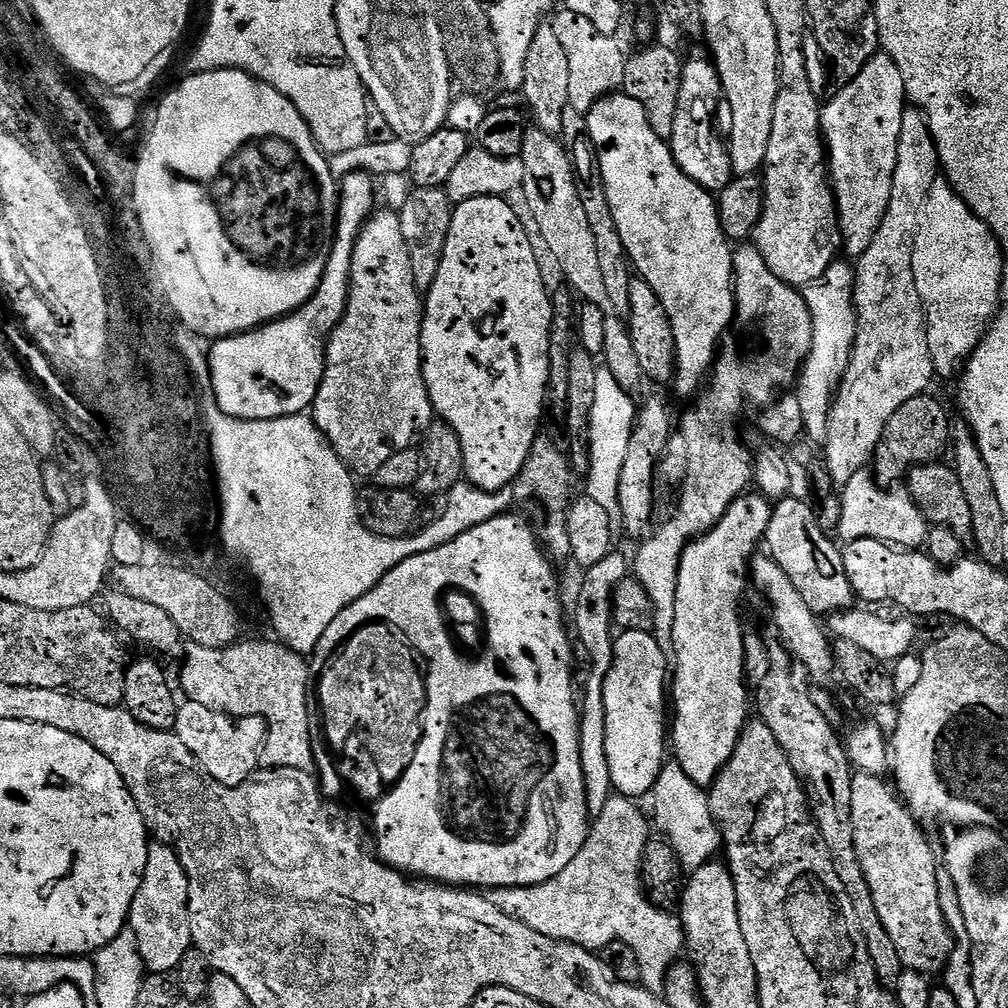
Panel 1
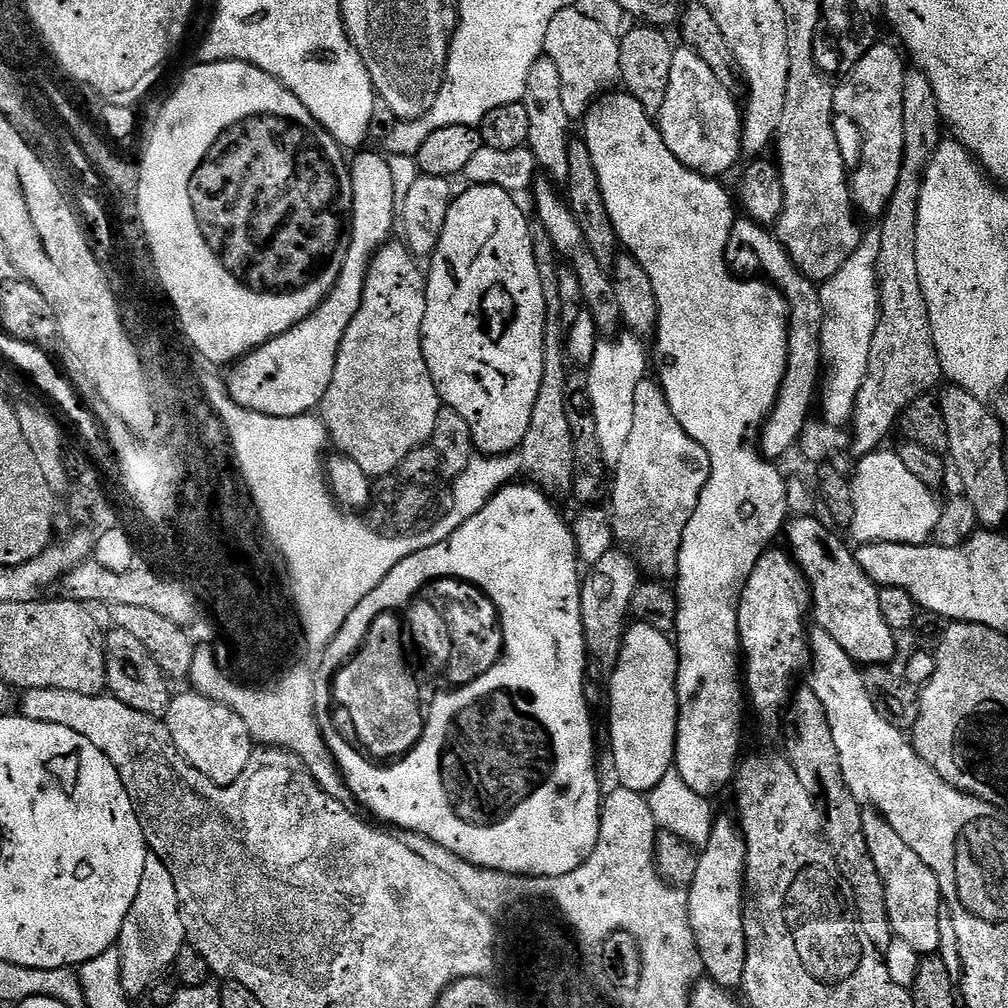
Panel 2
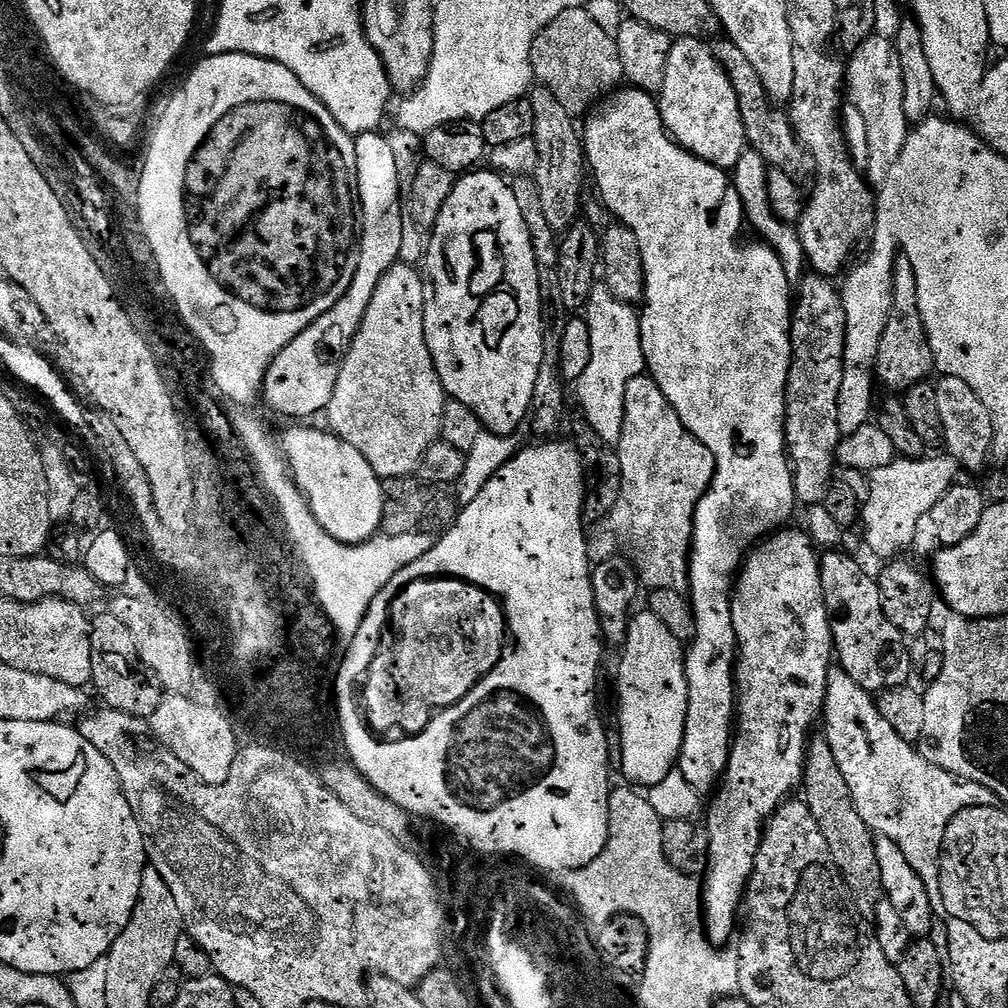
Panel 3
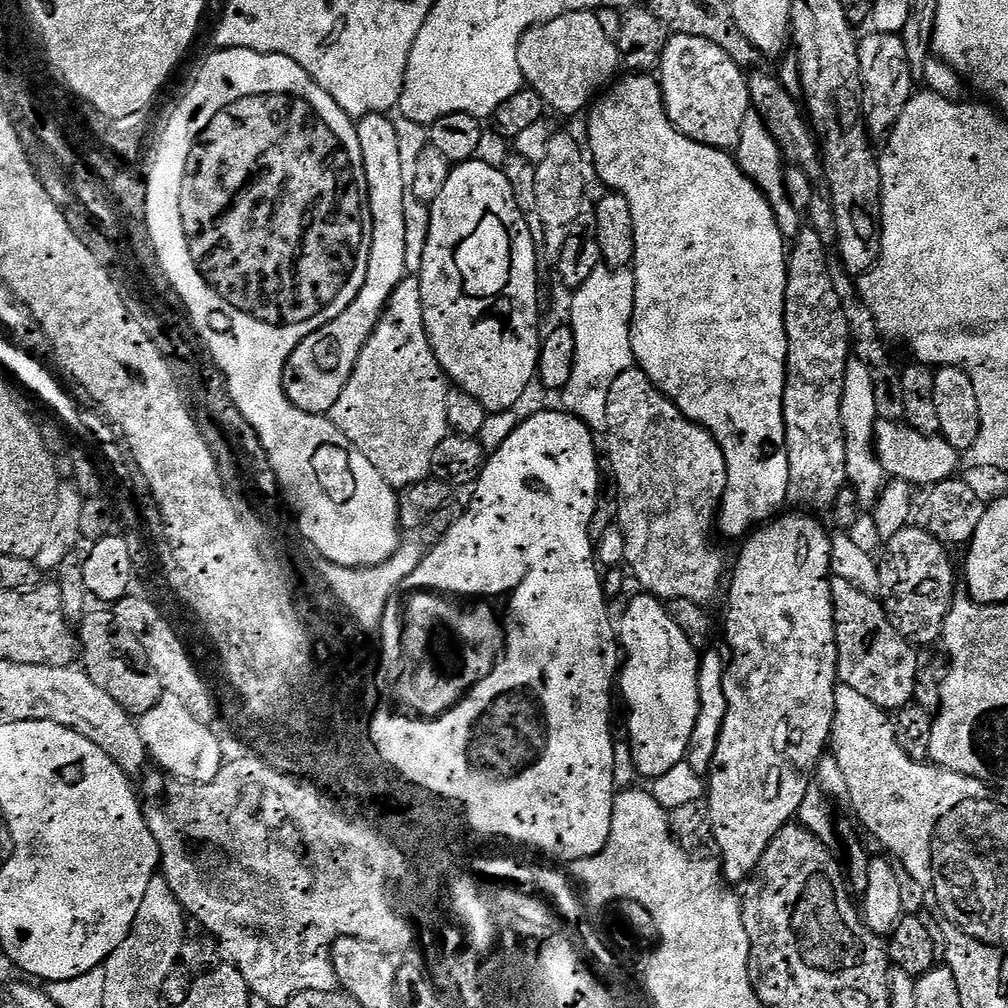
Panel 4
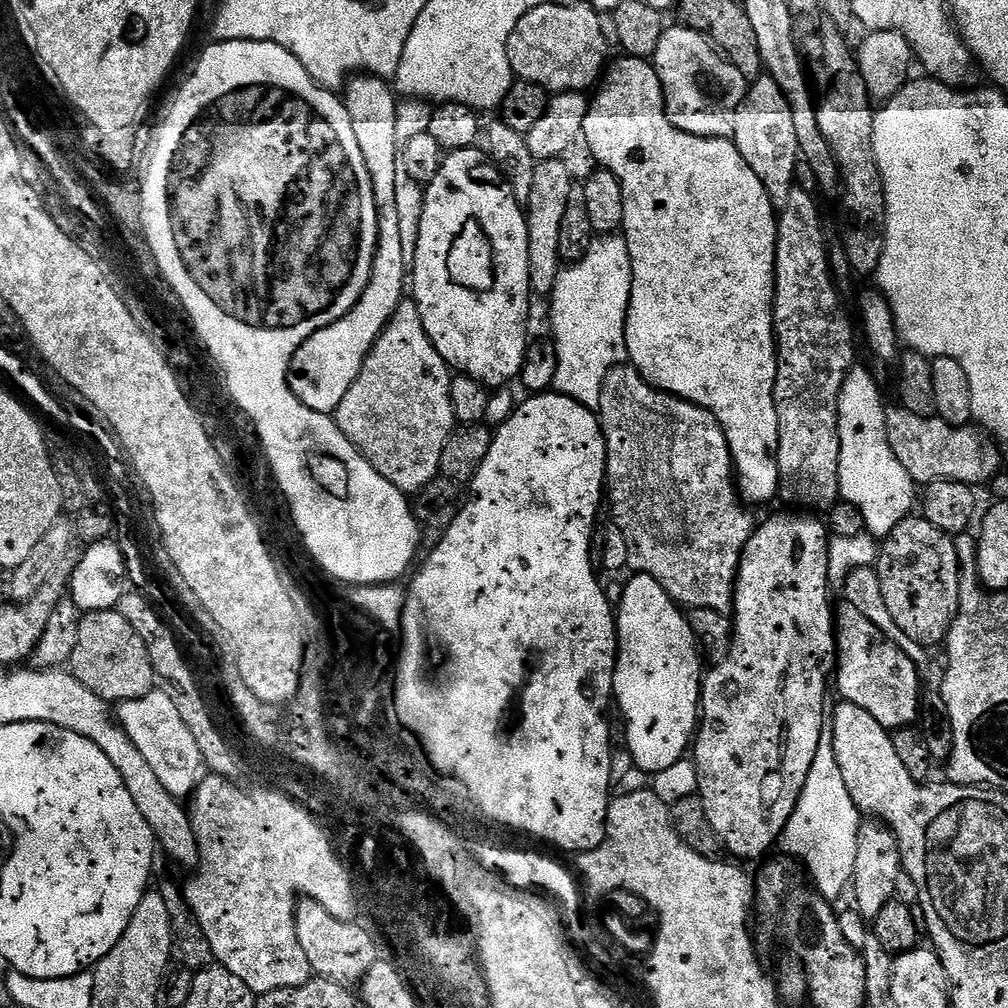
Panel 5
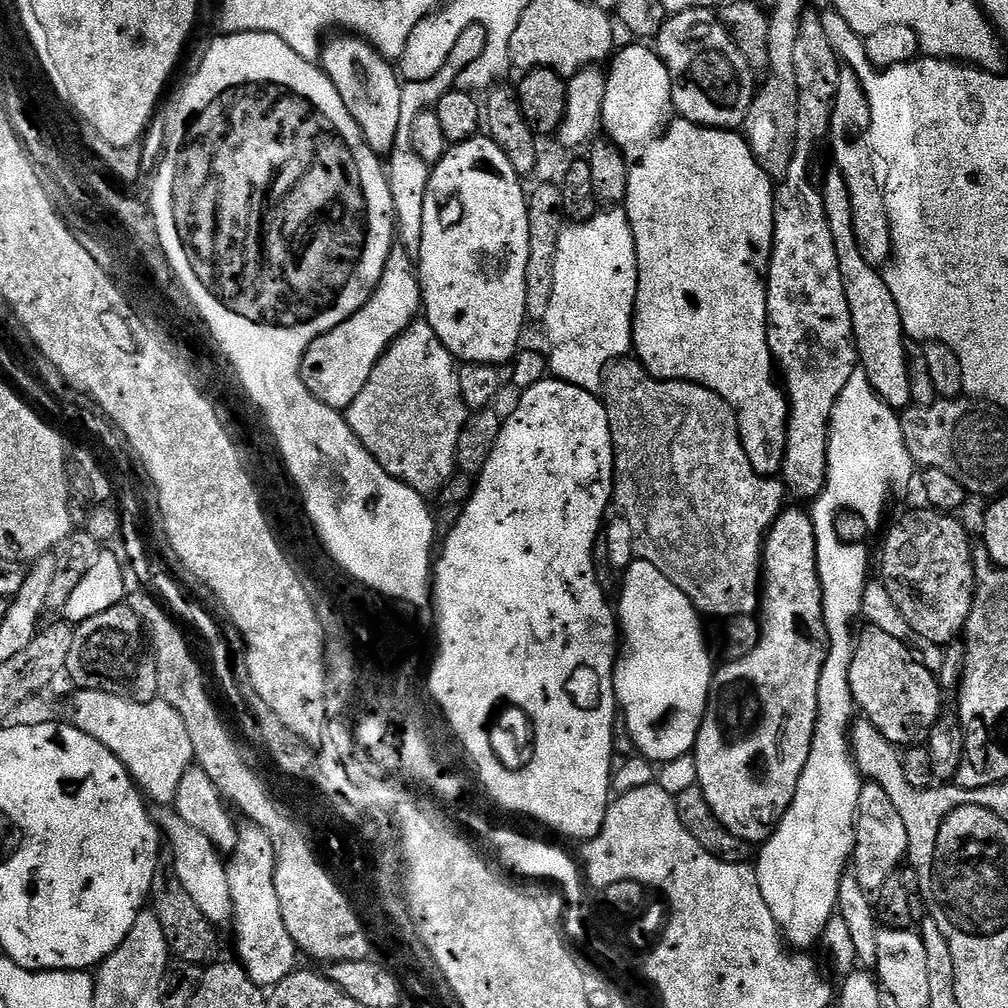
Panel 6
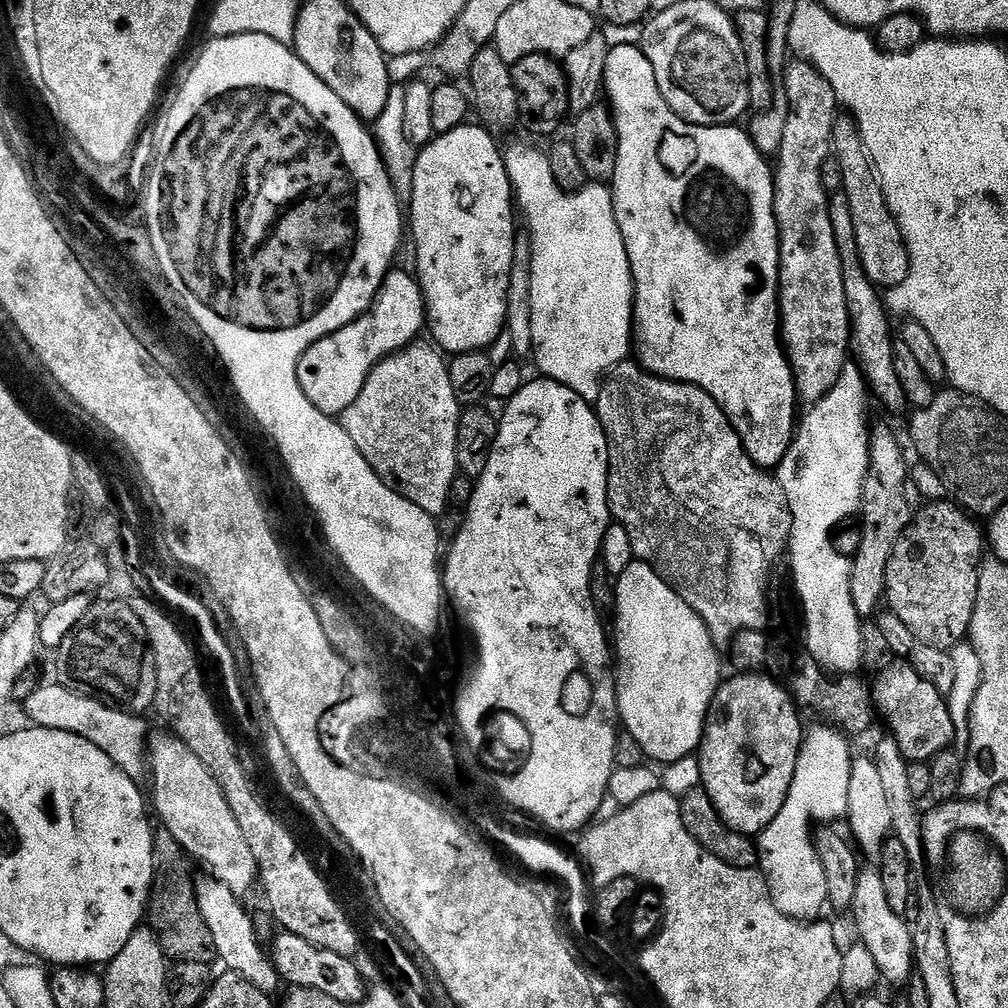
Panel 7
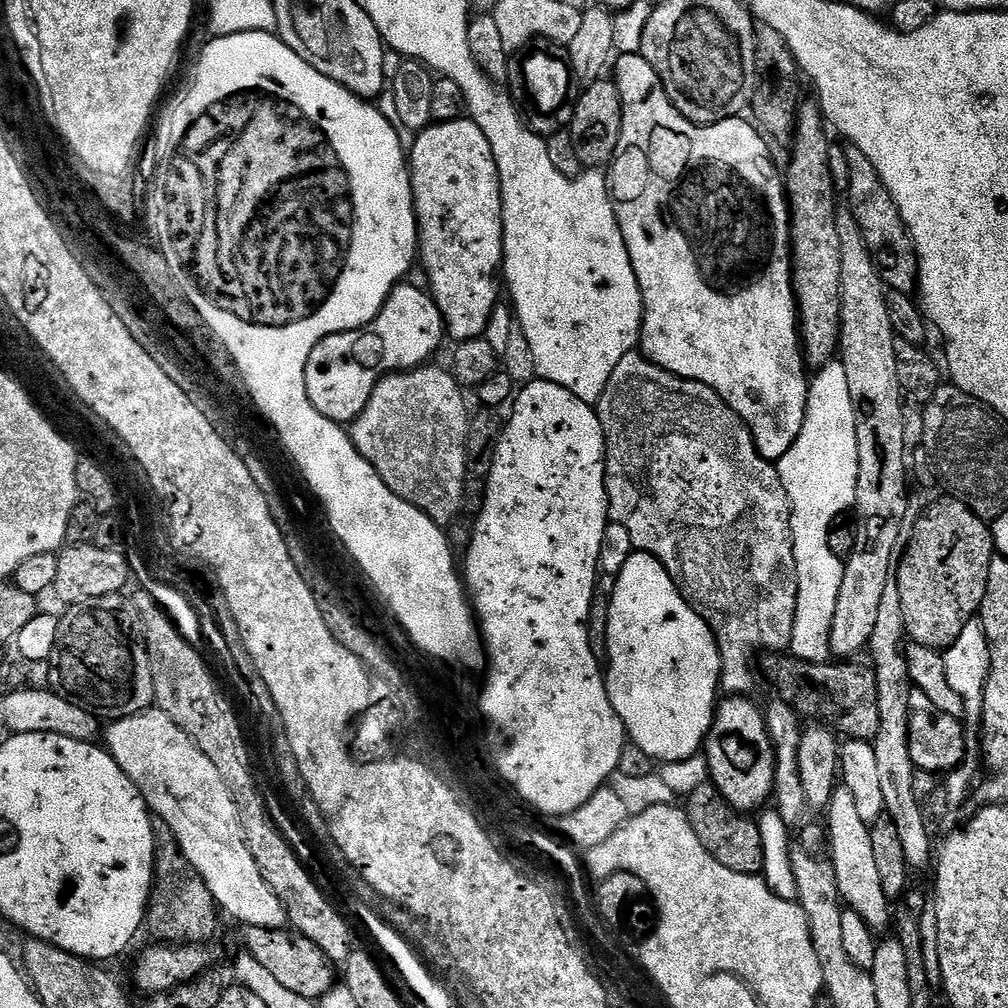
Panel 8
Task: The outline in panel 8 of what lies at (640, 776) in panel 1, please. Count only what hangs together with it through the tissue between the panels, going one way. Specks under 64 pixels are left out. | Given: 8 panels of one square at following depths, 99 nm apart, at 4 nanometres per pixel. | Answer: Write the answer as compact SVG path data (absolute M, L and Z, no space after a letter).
M633 551L632 556L626 562L626 566L622 566L620 575L615 577L613 584L616 585L610 588L611 600L609 602L606 679L610 702L614 706L618 718L622 718L627 739L631 743L638 745L642 750L646 750L646 754L650 754L653 760L663 762L664 764L678 762L679 760L695 756L705 747L708 732L712 728L712 720L716 717L716 709L718 707L718 693L720 692L720 651L716 645L714 634L706 621L686 602L686 598L682 598L678 586L670 578L666 566L662 566L662 562L658 562L658 558L654 558L648 552Z

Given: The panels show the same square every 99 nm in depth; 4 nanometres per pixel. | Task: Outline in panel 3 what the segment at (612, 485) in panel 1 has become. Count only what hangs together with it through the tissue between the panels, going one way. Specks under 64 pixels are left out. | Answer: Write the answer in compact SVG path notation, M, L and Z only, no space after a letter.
M596 286L586 305L586 319L590 332L590 362L586 374L575 381L574 388L584 407L583 419L605 444L615 446L620 443L622 434L626 386L630 378L641 375L646 368L640 342L640 317L633 305L616 300L608 288Z

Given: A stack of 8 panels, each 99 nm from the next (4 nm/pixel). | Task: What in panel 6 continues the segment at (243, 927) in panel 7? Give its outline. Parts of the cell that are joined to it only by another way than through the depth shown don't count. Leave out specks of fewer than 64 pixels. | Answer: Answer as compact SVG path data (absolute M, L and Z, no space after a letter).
M157 807L154 812L154 823L166 841L167 851L168 848L172 851L170 859L172 868L176 871L175 880L182 882L182 887L190 893L190 898L194 898L198 910L202 910L204 917L213 926L221 926L220 924L224 923L227 925L232 918L232 899L228 872L221 853L212 847L210 838L206 838L200 830L194 830L194 826L183 821L171 807Z

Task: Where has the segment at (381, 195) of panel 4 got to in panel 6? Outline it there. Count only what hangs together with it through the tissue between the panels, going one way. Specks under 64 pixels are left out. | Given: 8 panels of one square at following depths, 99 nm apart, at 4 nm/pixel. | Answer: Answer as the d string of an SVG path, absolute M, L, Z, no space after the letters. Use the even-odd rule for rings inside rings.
M340 34L337 40L332 40L323 45L318 57L319 67L328 75L330 82L334 82L334 90L342 98L346 110L354 118L354 122L364 135L364 143L377 154L388 154L395 146L398 134L399 100L402 85L397 69L385 60L367 40L355 34ZM393 247L384 267L382 278L375 290L372 291L372 297L349 320L334 326L334 330L322 334L304 351L304 357L300 360L300 382L304 389L319 404L325 404L327 408L333 410L346 410L352 405L354 398L358 398L358 394L362 394L362 386L366 386L374 366L380 360L380 355L388 349L389 344L393 344L409 328L413 320L417 319L421 308L420 282L413 257L403 247Z

